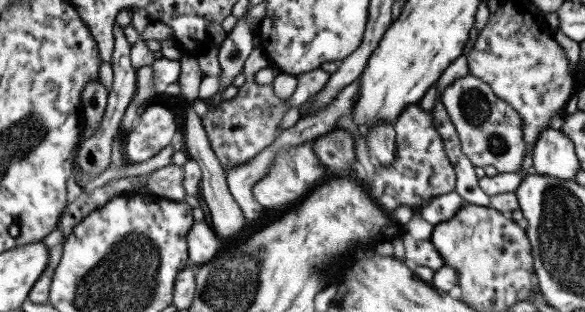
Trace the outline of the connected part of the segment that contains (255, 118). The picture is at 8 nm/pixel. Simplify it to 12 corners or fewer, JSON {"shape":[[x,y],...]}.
{"shape":[[245,58],[235,96],[199,115],[222,166],[249,161],[278,136],[289,98],[253,82],[268,59]]}

